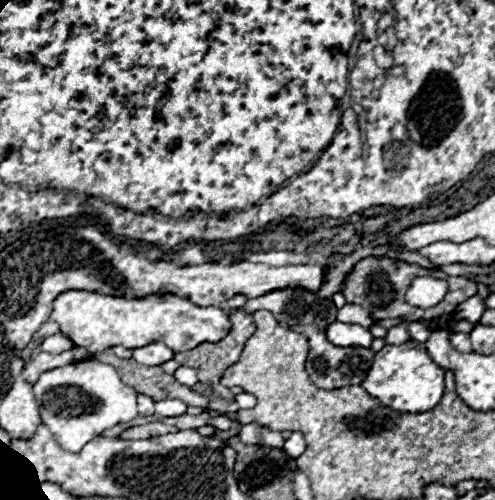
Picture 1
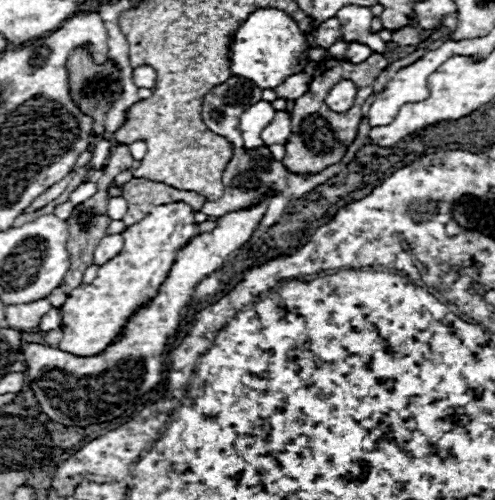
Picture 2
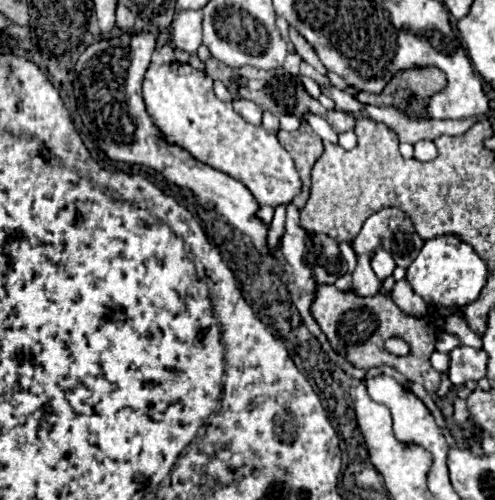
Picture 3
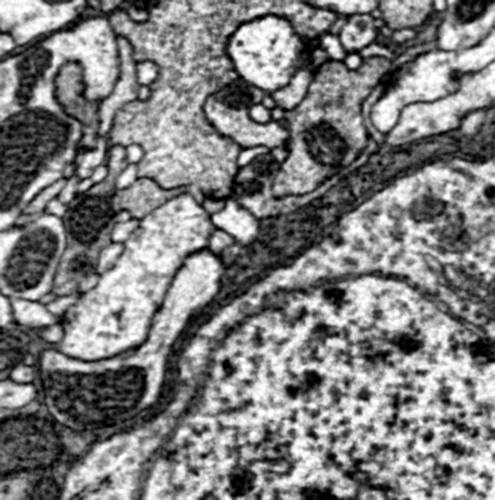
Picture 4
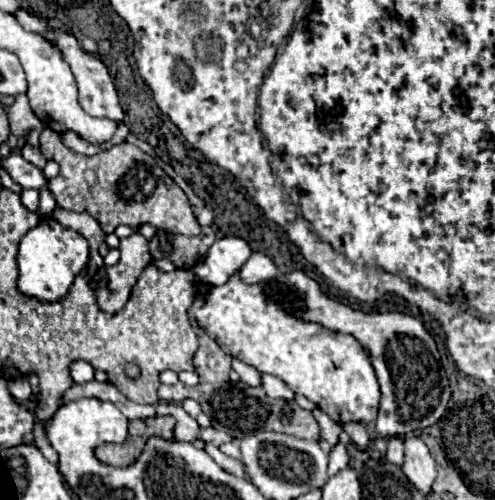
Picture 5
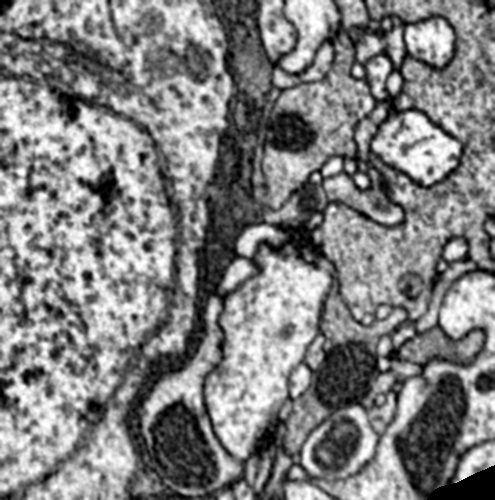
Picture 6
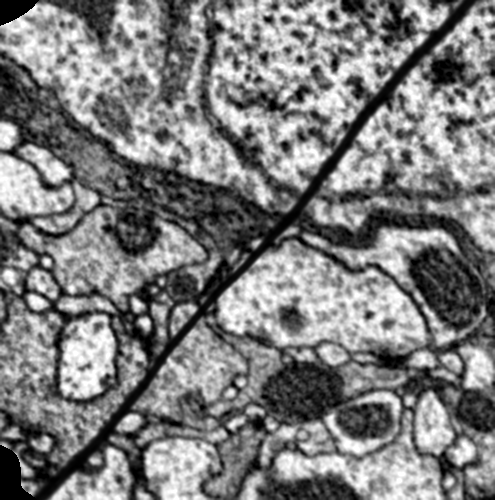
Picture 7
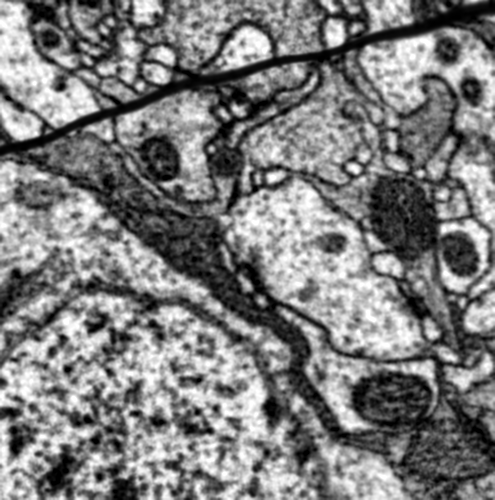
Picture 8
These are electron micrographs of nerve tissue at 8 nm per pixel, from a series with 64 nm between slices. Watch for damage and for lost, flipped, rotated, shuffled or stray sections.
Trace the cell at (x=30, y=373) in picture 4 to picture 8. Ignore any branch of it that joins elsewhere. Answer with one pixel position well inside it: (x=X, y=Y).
(x=442, y=353)

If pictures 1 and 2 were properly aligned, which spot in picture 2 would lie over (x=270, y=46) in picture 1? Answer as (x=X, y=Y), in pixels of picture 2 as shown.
(x=410, y=376)

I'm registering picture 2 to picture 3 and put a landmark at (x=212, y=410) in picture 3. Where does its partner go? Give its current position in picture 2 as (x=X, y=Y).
(x=408, y=283)

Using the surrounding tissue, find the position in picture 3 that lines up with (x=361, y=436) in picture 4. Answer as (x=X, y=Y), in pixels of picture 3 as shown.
(x=59, y=360)

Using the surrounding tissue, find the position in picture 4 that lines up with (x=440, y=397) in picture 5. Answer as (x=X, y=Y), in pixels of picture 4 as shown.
(x=76, y=421)

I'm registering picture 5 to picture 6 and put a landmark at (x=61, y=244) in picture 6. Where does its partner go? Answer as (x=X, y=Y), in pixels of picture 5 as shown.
(x=396, y=138)

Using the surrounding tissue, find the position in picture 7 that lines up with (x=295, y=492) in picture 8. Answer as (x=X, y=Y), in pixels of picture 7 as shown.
(x=472, y=152)

